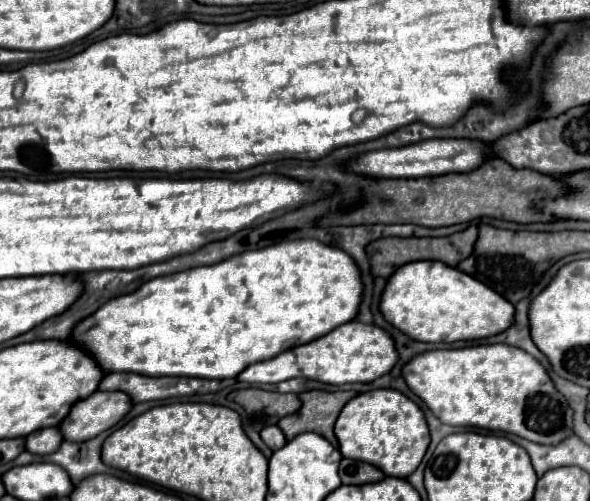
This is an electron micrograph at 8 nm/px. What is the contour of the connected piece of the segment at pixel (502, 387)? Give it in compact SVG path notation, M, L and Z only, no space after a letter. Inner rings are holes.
M485 344L465 346L457 350L431 350L415 356L405 368L403 378L427 406L443 422L463 428L485 428L495 432L507 432L525 440L555 446L571 438L573 432L573 410L565 396L553 386L547 370L525 350L509 344Z

